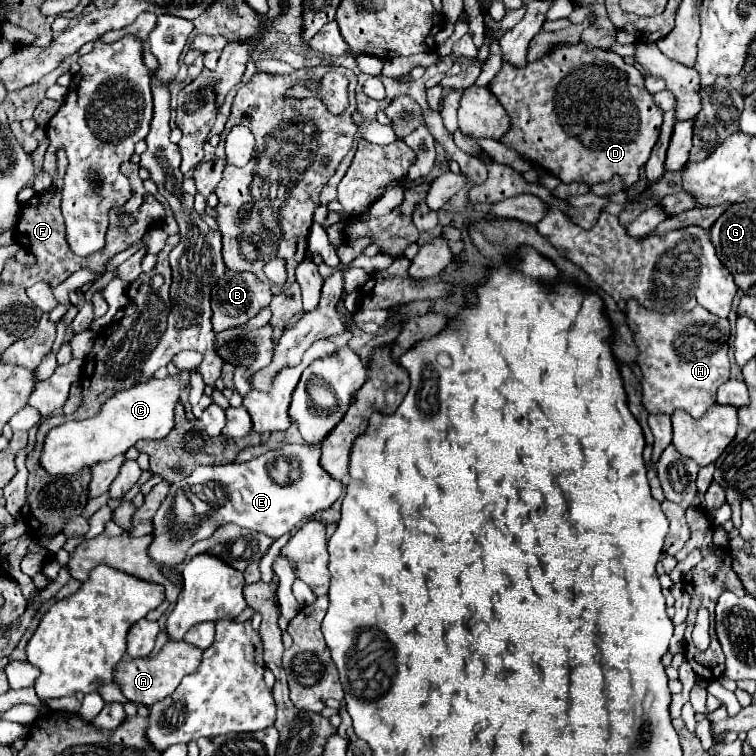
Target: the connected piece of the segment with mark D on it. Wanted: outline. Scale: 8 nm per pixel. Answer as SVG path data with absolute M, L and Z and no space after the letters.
M583 43L559 45L551 55L527 63L525 69L503 63L501 71L489 83L489 89L511 117L511 129L503 137L503 143L517 149L525 159L539 163L563 183L583 181L595 185L609 181L613 175L621 175L627 187L635 185L639 169L649 161L663 125L663 111L645 89L643 73L635 65L627 65L621 55Z

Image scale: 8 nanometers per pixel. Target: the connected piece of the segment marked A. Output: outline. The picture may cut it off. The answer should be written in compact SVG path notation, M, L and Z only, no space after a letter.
M169 641L165 647L155 653L149 659L135 659L135 661L121 661L115 669L115 681L121 683L123 695L133 701L133 703L143 703L143 705L153 705L173 693L173 689L179 687L181 679L189 673L195 673L197 667L201 665L203 659L203 649L187 643L187 641Z

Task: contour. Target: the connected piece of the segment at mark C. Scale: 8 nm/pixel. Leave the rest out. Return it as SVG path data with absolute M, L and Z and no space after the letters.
M181 371L165 379L147 379L135 383L131 389L115 393L105 401L101 411L93 419L85 421L67 421L59 427L53 427L47 433L41 465L51 475L73 475L83 467L91 467L97 461L113 459L119 453L125 453L139 439L161 439L173 429L173 409L181 399L183 391L191 391L189 383L183 383Z

